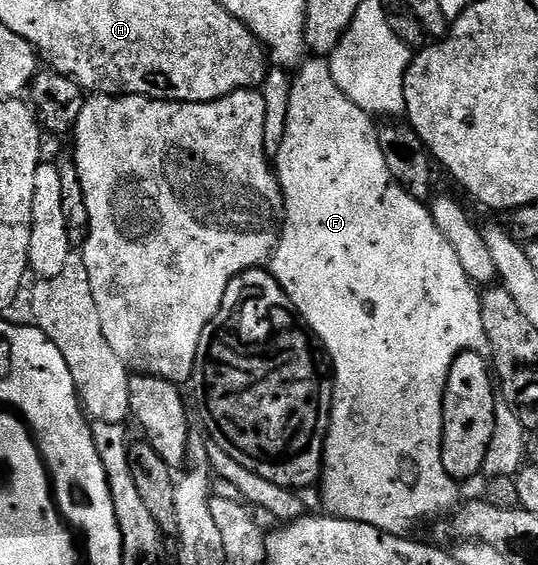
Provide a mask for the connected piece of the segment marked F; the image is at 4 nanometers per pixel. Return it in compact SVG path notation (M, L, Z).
M309 58L303 61L298 76L295 74L290 84L286 141L276 156L276 174L286 211L282 215L282 236L278 239L268 270L284 289L284 293L288 293L300 317L304 317L304 321L314 332L315 339L324 348L332 364L332 371L334 367L334 405L330 408L330 427L326 430L326 449L320 480L325 514L334 515L338 519L360 521L381 531L405 536L409 532L406 530L413 523L418 523L421 519L434 519L437 515L445 516L453 512L459 502L459 484L446 472L442 460L442 394L446 392L446 378L452 369L455 354L464 351L482 353L488 348L488 337L484 333L482 297L479 288L470 282L468 273L464 273L464 268L456 258L456 249L452 249L452 245L444 241L444 233L436 229L436 221L432 221L429 206L413 199L388 171L388 164L378 143L379 128L374 125L375 120L352 101L348 101L342 90L334 86L332 69L325 58Z

